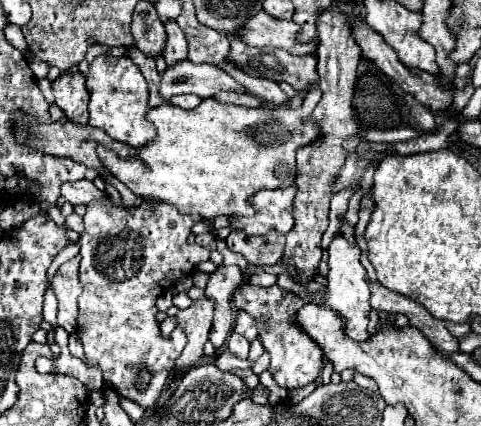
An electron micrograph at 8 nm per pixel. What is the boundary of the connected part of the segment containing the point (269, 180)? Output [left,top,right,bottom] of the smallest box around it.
[98,90,320,220]

